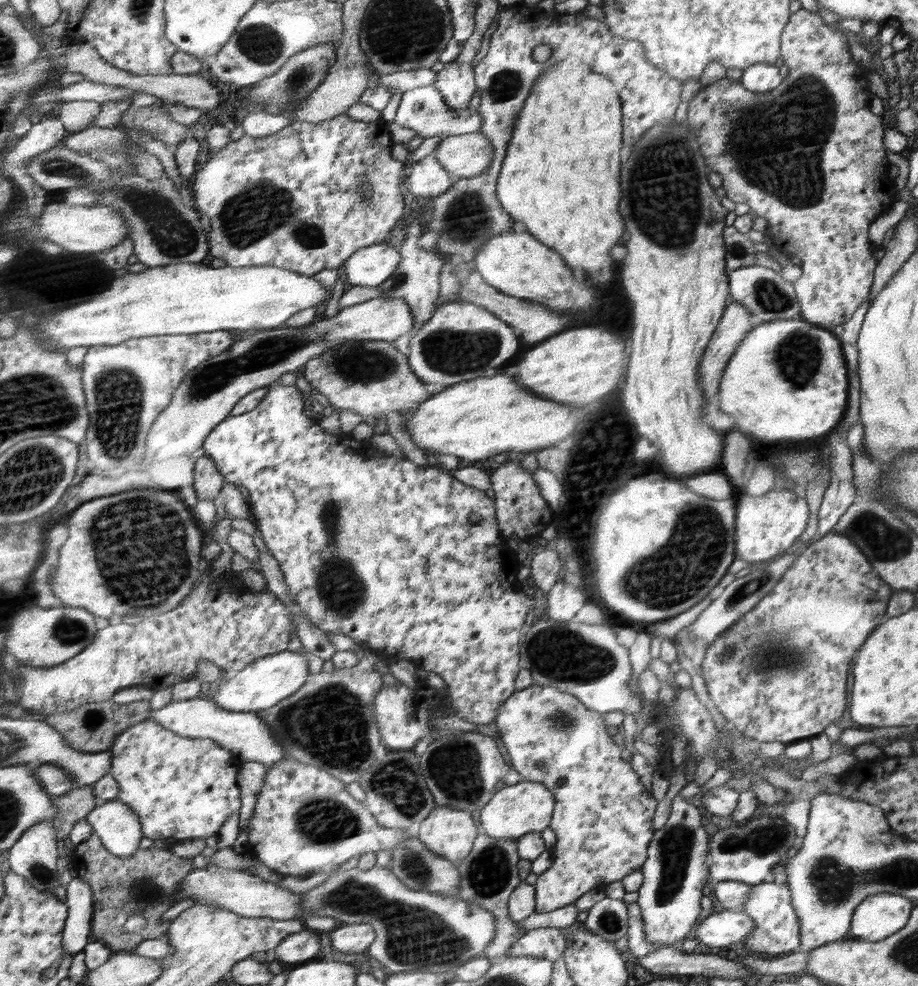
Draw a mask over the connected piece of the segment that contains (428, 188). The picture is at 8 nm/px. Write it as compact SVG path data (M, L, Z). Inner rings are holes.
M434 154L412 164L411 173L406 182L412 199L434 198L436 195L442 195L454 184L450 173L438 162Z

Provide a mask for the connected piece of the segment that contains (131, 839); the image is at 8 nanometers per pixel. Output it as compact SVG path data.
M112 800L96 807L86 819L93 827L98 842L112 854L128 858L141 850L140 842L146 838L143 820L123 800Z

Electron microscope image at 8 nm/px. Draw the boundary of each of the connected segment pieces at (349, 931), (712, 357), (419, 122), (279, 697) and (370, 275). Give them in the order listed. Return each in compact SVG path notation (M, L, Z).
M344 924L338 925L329 938L338 952L362 952L374 942L376 933L369 924Z
M735 300L732 301L719 320L719 326L715 328L715 334L712 335L700 363L700 389L708 402L719 392L724 368L734 356L740 341L752 329L750 311Z
M421 86L402 93L394 122L400 126L415 130L419 136L458 136L478 132L483 125L483 116L477 110L453 111L445 104L441 92L434 86Z
M282 651L255 660L250 666L244 667L242 671L237 672L219 687L213 700L222 708L232 712L264 710L294 695L300 686L306 682L308 674L311 674L310 665L303 653L300 651Z
M397 242L373 244L356 251L344 265L346 282L350 286L378 286L394 275L402 262Z

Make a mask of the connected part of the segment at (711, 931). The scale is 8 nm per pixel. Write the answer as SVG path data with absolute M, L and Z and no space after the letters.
M741 910L707 912L704 921L696 928L696 938L709 947L722 948L745 942L755 930L755 922Z

